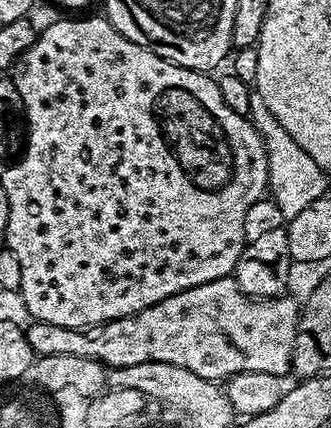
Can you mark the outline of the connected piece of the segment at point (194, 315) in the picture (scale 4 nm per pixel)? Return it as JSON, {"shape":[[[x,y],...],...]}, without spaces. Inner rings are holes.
{"shape":[[[226,278],[171,294],[155,306],[147,306],[133,316],[124,316],[118,320],[109,320],[96,330],[80,328],[60,328],[54,324],[33,322],[25,328],[25,337],[31,350],[37,356],[51,354],[75,354],[79,358],[91,358],[105,365],[106,369],[137,366],[145,362],[167,362],[175,366],[186,367],[200,378],[216,382],[228,381],[229,377],[244,372],[275,374],[282,378],[290,375],[293,366],[293,347],[295,334],[299,326],[301,308],[289,294],[257,299],[247,295],[236,279]]]}

